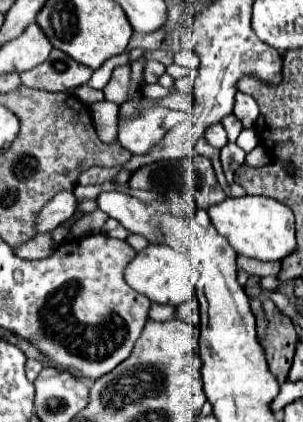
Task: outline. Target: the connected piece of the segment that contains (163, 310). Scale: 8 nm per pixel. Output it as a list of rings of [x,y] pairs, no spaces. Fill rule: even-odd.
[[[151,305],[149,309],[149,317],[155,319],[155,321],[167,321],[167,319],[173,319],[175,317],[175,307],[173,305]]]

